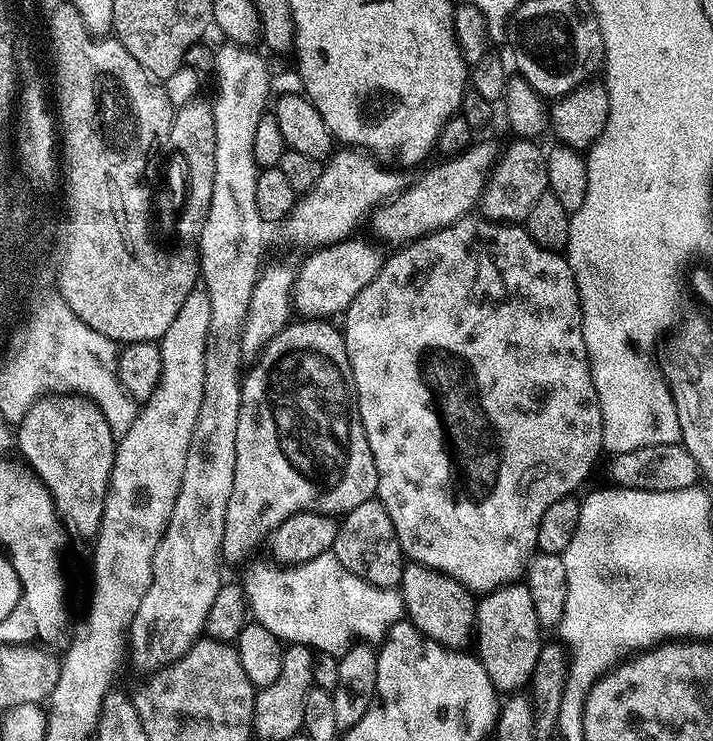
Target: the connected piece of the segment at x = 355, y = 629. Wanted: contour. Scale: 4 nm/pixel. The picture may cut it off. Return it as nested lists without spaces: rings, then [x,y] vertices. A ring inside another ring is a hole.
[[[324,552],[305,564],[275,567],[264,568],[253,578],[252,585],[247,585],[246,599],[255,623],[266,626],[266,630],[270,630],[270,634],[277,636],[281,642],[305,644],[317,653],[339,658],[357,638],[364,642],[383,641],[388,631],[399,620],[405,619],[404,599],[397,589],[379,588],[358,578],[358,574],[350,574],[350,570],[346,570],[346,566],[342,566],[342,562],[338,562],[331,552]]]

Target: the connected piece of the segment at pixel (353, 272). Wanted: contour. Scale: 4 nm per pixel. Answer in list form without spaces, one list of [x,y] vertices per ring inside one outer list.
[[[349,238],[315,249],[295,273],[294,308],[304,318],[336,318],[358,298],[358,294],[380,273],[382,255],[372,244]]]

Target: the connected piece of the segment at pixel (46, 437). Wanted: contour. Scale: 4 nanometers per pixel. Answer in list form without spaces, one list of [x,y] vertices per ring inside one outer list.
[[[47,395],[35,399],[18,425],[14,440],[18,448],[20,444],[27,465],[52,495],[65,533],[69,537],[95,537],[100,531],[117,446],[102,410],[81,395]]]

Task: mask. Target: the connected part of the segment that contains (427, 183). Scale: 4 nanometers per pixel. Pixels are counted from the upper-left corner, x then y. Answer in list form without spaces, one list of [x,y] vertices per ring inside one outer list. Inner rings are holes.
[[[490,141],[473,143],[471,148],[461,152],[459,156],[445,159],[440,162],[444,164],[430,169],[409,192],[402,193],[397,200],[389,199],[383,206],[377,207],[370,225],[372,224],[373,230],[384,240],[411,242],[464,219],[479,205],[497,159],[498,152],[492,149]]]

